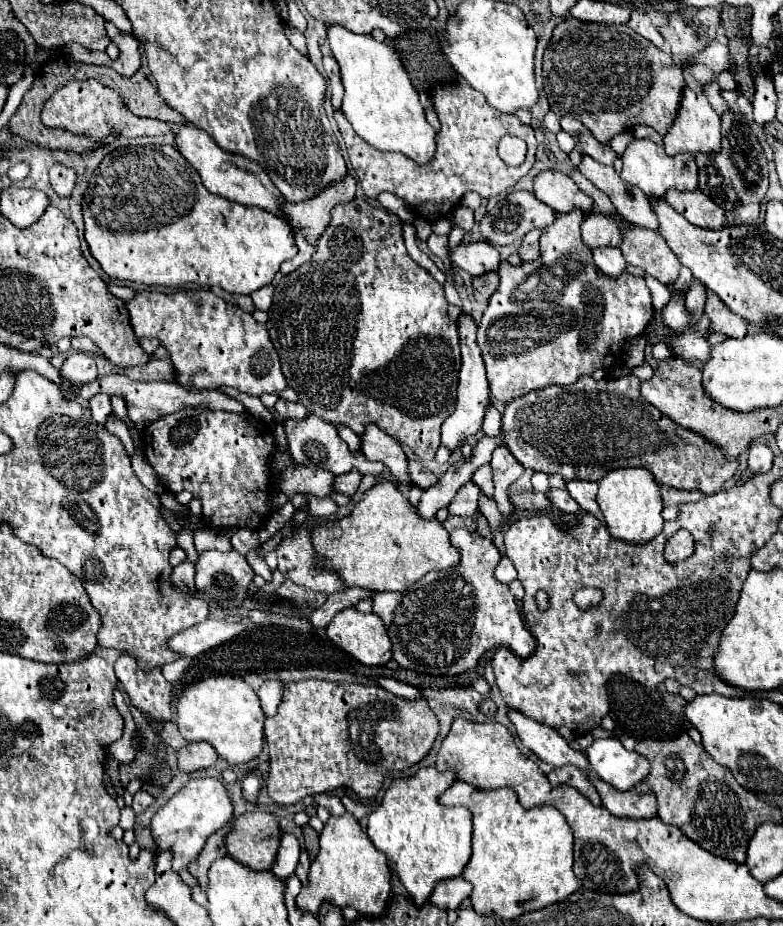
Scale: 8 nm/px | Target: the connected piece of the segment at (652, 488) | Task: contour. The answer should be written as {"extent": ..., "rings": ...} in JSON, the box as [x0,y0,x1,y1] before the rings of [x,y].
{"extent":[596,469,662,545],"rings":[[[616,469],[614,473],[608,473],[602,481],[598,481],[596,501],[604,515],[608,533],[616,541],[646,545],[654,535],[662,531],[662,497],[658,485],[654,485],[650,477],[650,471],[646,469]]]}

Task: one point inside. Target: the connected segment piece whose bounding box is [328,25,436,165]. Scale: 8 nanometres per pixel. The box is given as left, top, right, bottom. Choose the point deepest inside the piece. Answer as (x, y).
(381, 104)

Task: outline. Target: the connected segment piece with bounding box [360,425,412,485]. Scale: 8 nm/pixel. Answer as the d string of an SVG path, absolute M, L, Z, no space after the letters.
M368 425L362 439L362 453L370 461L382 461L398 485L412 485L410 473L408 473L408 457L404 455L400 443L396 443L392 437L388 437L382 429L376 425Z

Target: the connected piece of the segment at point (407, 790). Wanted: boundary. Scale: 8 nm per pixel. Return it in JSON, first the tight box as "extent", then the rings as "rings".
{"extent":[368,767,472,907],"rings":[[[434,767],[420,769],[406,779],[396,779],[380,807],[368,815],[368,837],[386,853],[390,869],[396,871],[416,907],[428,901],[438,881],[462,875],[470,861],[472,817],[468,809],[438,805],[438,795],[446,791],[454,779],[454,773],[438,773]]]}

